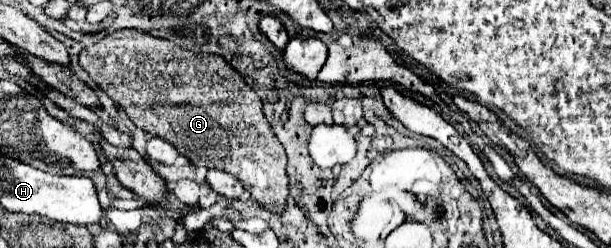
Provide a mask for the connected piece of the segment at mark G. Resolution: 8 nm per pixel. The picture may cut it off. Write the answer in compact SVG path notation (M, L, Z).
M119 29L119 31L115 31L115 33L105 35L105 37L103 37L101 41L97 41L95 45L83 49L81 55L79 55L79 65L91 75L91 79L97 83L97 87L99 87L101 91L105 91L119 107L125 109L125 113L129 115L129 119L131 119L139 129L143 129L145 133L151 133L151 135L155 135L155 137L165 139L165 141L167 141L169 145L173 145L183 157L187 157L193 167L221 169L221 171L225 171L225 173L235 175L235 177L241 181L241 185L251 193L251 197L253 197L261 207L269 209L271 213L281 215L281 213L285 211L285 207L287 207L287 195L289 195L289 179L287 179L287 173L285 173L285 151L283 151L283 145L275 139L275 135L273 135L273 131L271 131L271 127L269 127L269 123L267 123L267 119L265 119L265 115L263 115L263 111L261 111L263 103L259 101L259 95L257 95L249 85L245 85L243 77L241 77L223 57L219 57L219 55L199 55L199 53L191 53L191 51L187 51L187 49L177 47L177 45L171 43L171 41L151 37L151 35L147 35L147 33L143 33L143 31L137 31L137 29Z

